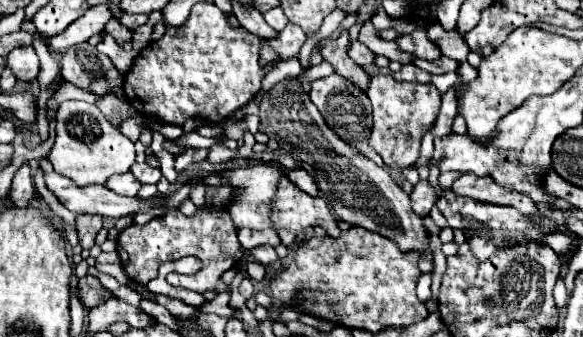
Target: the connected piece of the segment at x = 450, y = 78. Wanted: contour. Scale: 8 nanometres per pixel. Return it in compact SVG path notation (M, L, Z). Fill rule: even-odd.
M448 72L441 75L433 75L431 84L433 84L441 94L445 93L457 80L459 75L456 72Z

